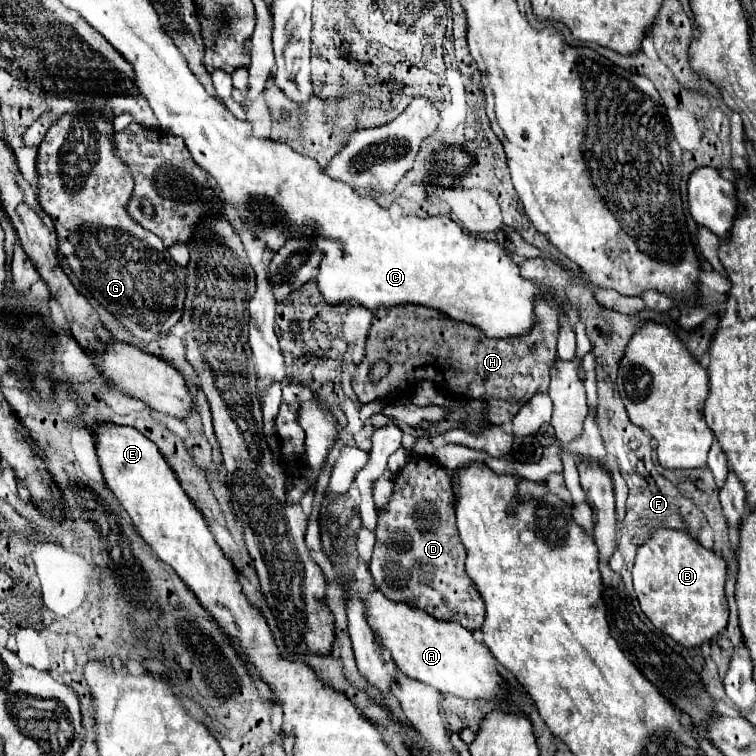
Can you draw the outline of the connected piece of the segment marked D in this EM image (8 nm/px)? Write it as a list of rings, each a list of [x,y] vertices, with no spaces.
[[[410,458],[396,474],[388,510],[378,516],[370,572],[374,586],[388,600],[420,608],[436,620],[458,622],[474,632],[484,622],[484,600],[464,570],[466,550],[456,530],[452,500],[448,472],[432,458]]]

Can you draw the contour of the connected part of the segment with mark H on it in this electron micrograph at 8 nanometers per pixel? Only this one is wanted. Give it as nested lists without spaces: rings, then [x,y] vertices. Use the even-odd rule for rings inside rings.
[[[544,300],[536,302],[536,314],[542,320],[536,324],[538,328],[532,328],[532,332],[524,336],[524,340],[488,340],[478,328],[460,324],[428,306],[380,306],[374,310],[364,358],[352,376],[352,390],[360,404],[368,404],[374,400],[386,400],[400,390],[404,392],[404,384],[414,386],[422,380],[432,380],[454,396],[484,400],[490,424],[508,422],[534,394],[548,392],[550,366],[556,360],[560,326],[554,310],[544,304]],[[376,360],[386,360],[390,364],[388,376],[380,382],[370,380],[370,366]],[[440,364],[468,364],[468,368],[440,368]],[[448,372],[454,372],[458,380]]]

